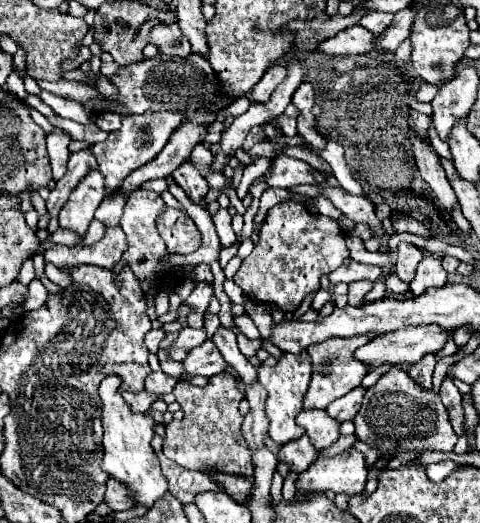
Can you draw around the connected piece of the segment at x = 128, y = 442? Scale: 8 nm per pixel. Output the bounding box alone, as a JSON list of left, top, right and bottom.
[99,374,167,506]

